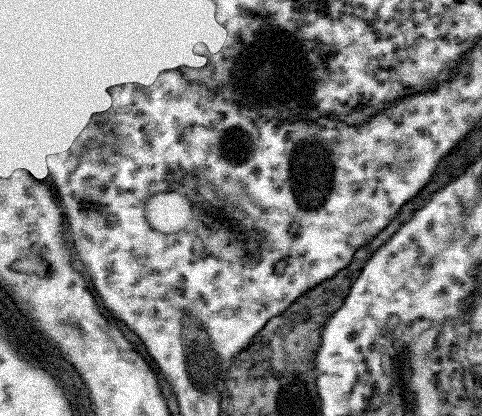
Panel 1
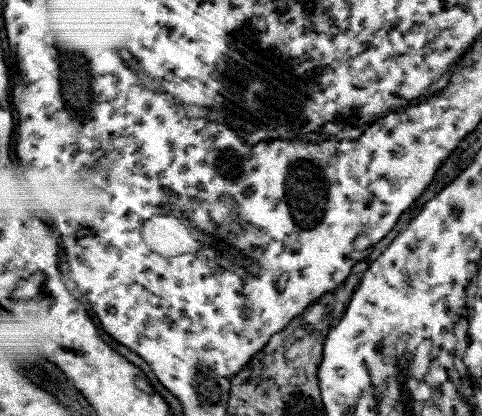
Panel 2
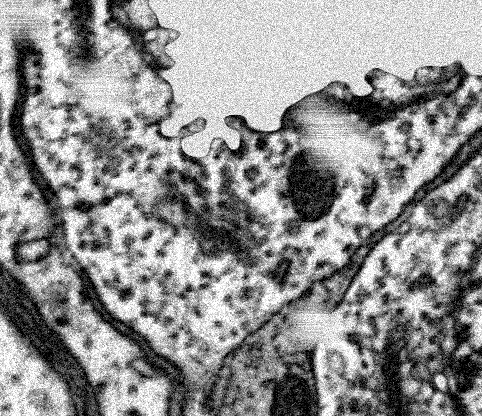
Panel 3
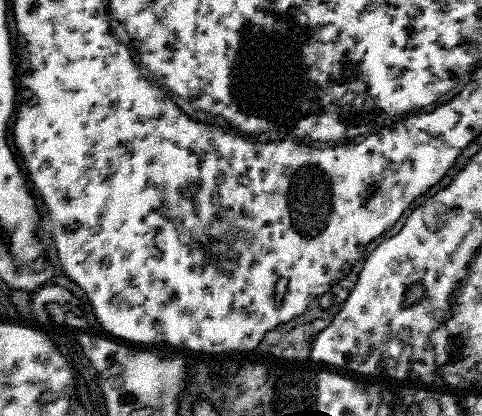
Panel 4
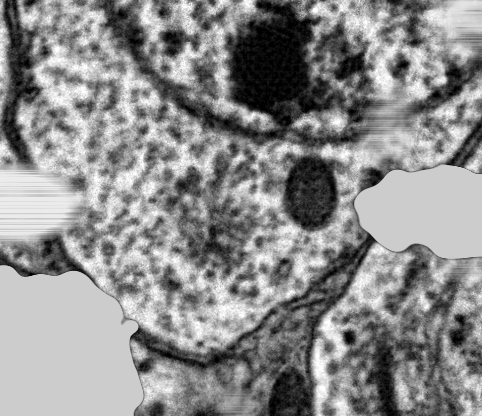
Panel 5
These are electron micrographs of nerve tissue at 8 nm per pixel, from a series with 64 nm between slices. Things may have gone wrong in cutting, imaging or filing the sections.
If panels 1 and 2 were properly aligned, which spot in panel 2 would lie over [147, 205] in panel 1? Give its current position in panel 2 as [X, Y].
[144, 229]

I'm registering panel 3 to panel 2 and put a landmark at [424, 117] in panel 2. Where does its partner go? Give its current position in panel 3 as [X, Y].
[433, 109]

